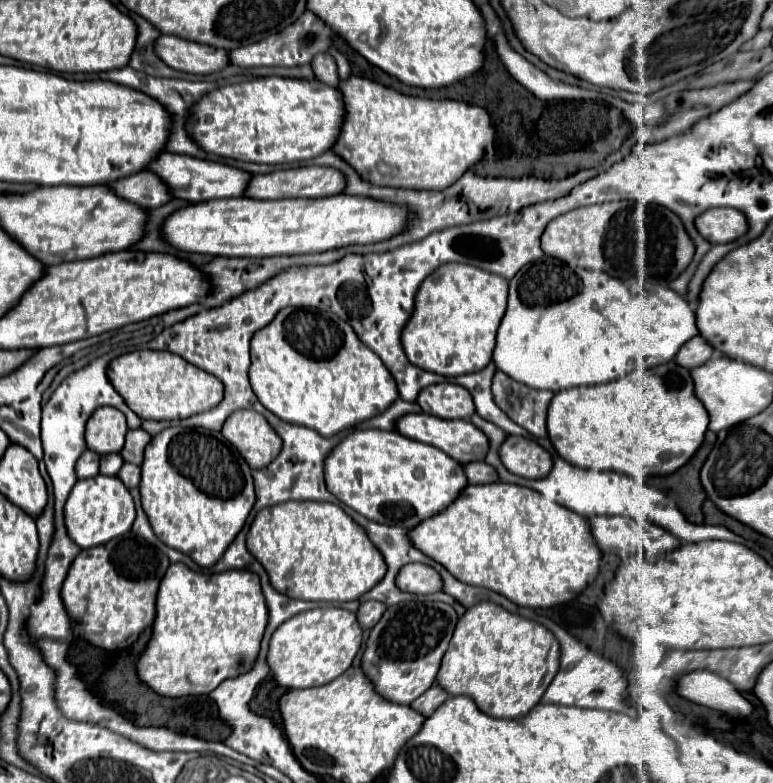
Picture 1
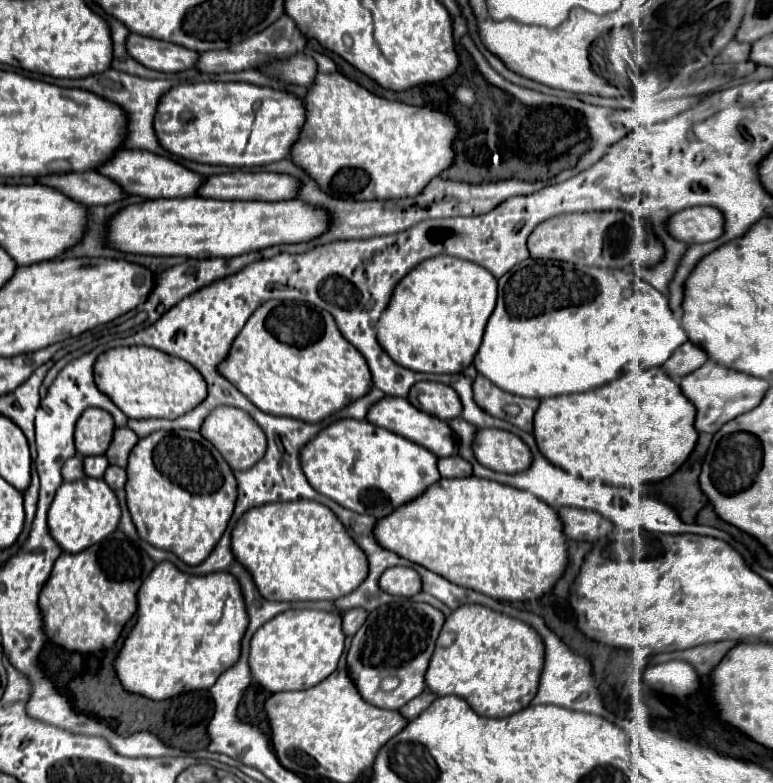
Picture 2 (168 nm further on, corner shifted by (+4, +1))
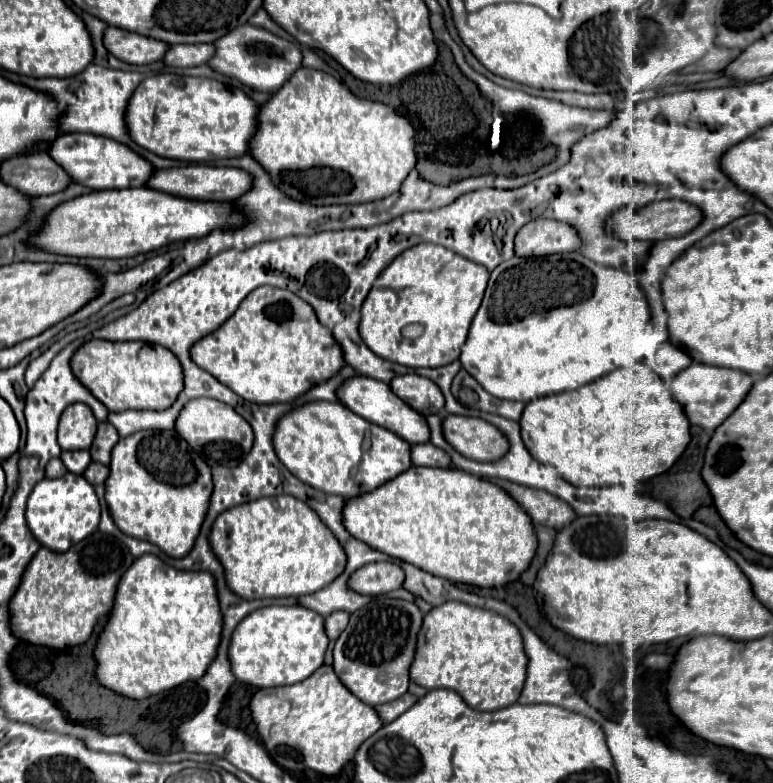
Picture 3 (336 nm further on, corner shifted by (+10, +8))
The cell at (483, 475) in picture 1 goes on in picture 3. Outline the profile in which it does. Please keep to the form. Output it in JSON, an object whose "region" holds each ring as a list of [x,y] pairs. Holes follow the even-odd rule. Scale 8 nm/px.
{"region":[[[424,443],[424,447],[412,447],[412,461],[414,465],[428,465],[428,467],[450,467],[452,459],[440,447],[432,443]]]}

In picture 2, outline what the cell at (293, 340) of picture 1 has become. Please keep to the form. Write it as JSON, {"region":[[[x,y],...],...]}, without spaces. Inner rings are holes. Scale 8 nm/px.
{"region":[[[266,300],[254,310],[242,332],[234,338],[228,358],[218,372],[232,382],[256,408],[274,416],[290,416],[304,422],[320,422],[352,400],[364,396],[372,384],[372,376],[362,354],[340,334],[330,312],[308,302]]]}

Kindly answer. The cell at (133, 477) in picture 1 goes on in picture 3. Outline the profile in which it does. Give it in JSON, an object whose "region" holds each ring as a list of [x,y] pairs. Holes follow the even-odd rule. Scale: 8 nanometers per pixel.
{"region":[[[90,463],[90,465],[88,465],[88,471],[84,473],[84,477],[86,477],[92,485],[104,483],[104,481],[108,479],[108,475],[110,475],[110,467],[100,465],[100,463]]]}

